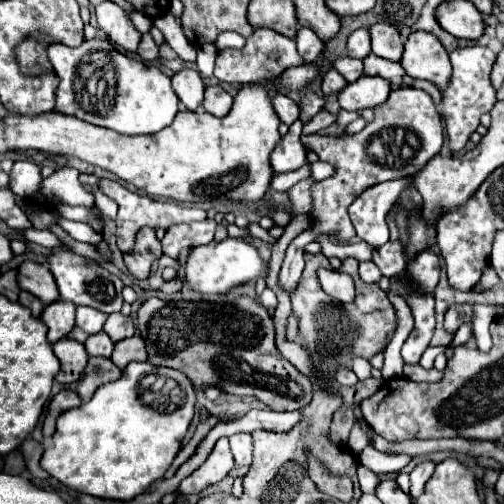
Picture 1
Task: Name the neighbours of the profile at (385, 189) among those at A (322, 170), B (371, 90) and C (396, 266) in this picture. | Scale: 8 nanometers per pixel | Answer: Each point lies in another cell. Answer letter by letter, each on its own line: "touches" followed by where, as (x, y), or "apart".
A: apart
B: apart
C: touches (382, 245)

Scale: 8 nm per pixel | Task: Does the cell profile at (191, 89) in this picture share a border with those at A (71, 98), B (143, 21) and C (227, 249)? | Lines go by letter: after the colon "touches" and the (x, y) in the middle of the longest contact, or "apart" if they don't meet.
A: touches (175, 93)
B: apart
C: apart

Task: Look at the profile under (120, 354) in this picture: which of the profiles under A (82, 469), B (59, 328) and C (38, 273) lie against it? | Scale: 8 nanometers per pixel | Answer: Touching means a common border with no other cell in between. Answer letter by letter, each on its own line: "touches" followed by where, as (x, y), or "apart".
A: touches (133, 361)
B: apart
C: apart

